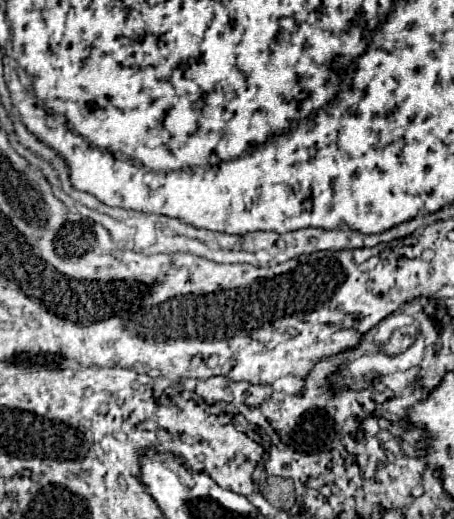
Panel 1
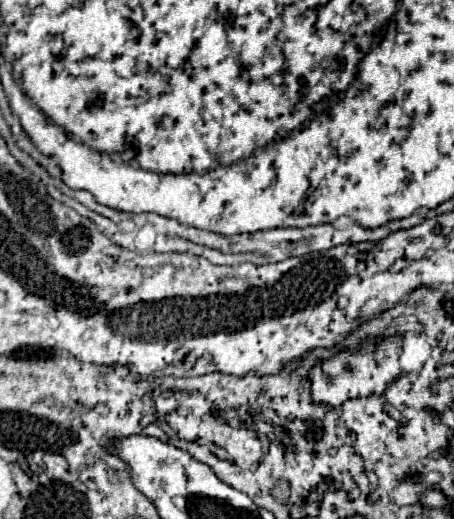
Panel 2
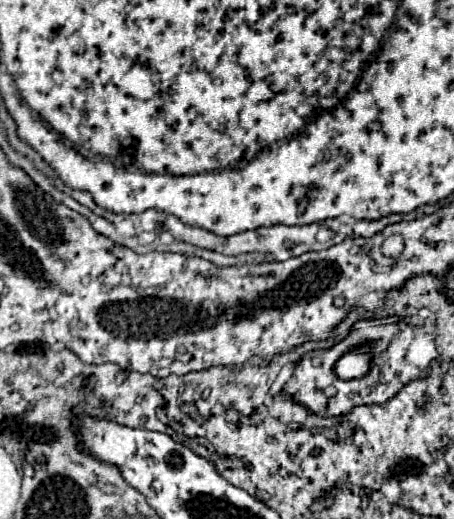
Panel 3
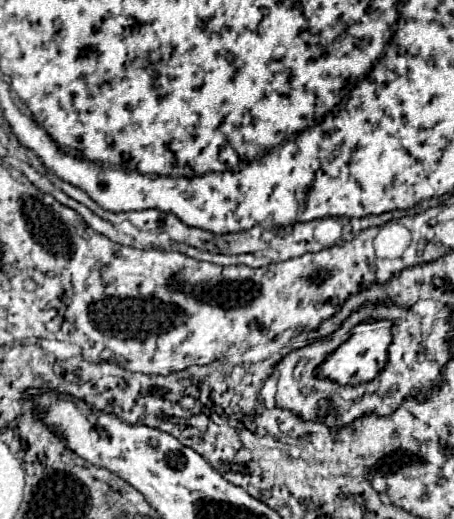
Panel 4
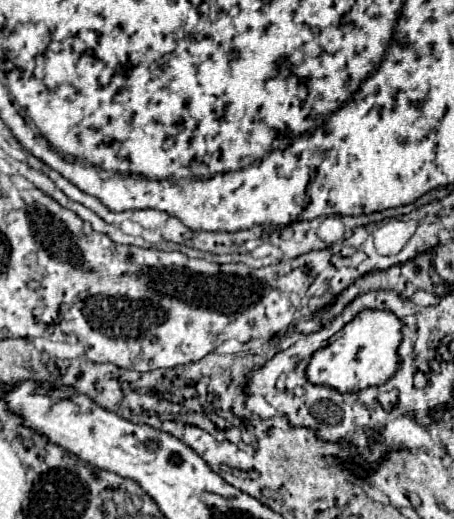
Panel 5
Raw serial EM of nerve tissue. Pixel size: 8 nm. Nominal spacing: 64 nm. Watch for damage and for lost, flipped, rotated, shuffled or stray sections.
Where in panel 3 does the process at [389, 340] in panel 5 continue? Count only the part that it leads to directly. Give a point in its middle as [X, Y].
[357, 363]

